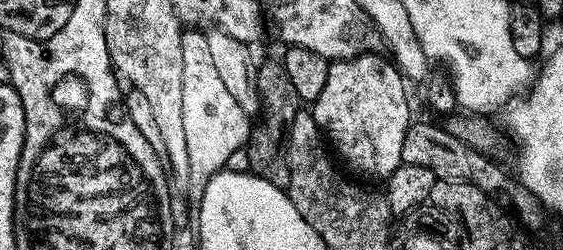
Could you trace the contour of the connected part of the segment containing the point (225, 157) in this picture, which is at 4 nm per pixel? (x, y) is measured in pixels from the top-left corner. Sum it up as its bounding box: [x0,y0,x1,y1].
[182,29,251,201]

